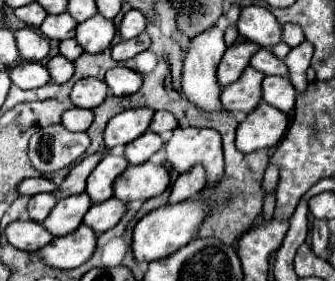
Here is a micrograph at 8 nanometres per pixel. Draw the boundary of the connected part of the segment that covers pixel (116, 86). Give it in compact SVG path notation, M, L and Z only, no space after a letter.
M117 65L107 71L105 83L113 95L131 95L143 85L143 75L125 65Z

